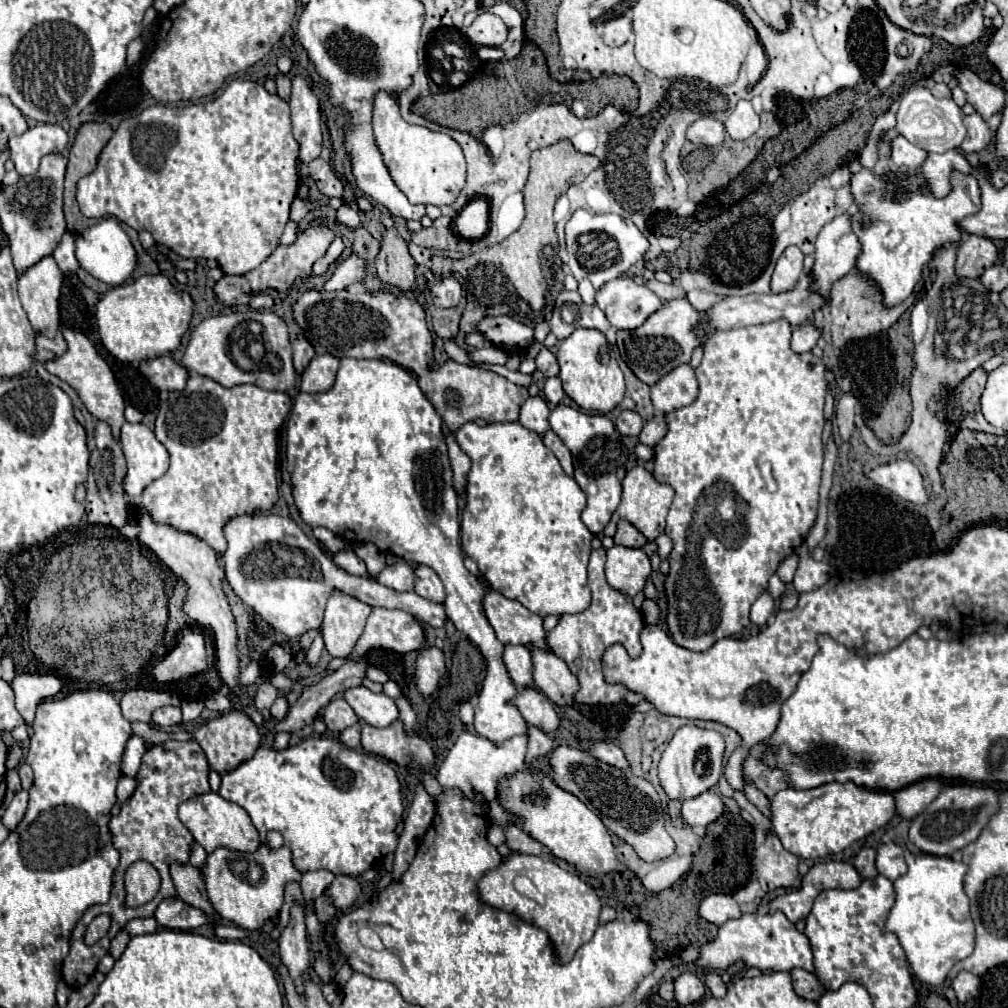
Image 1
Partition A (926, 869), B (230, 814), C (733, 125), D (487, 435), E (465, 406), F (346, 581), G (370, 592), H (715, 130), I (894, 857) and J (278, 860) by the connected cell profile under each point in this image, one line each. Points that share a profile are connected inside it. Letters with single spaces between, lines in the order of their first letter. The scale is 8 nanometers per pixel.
A
B
C
D
E
F G
H
I
J

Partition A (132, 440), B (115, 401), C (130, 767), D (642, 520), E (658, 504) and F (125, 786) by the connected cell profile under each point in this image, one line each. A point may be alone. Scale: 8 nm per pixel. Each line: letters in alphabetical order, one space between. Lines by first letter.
A
B
C
D E
F

